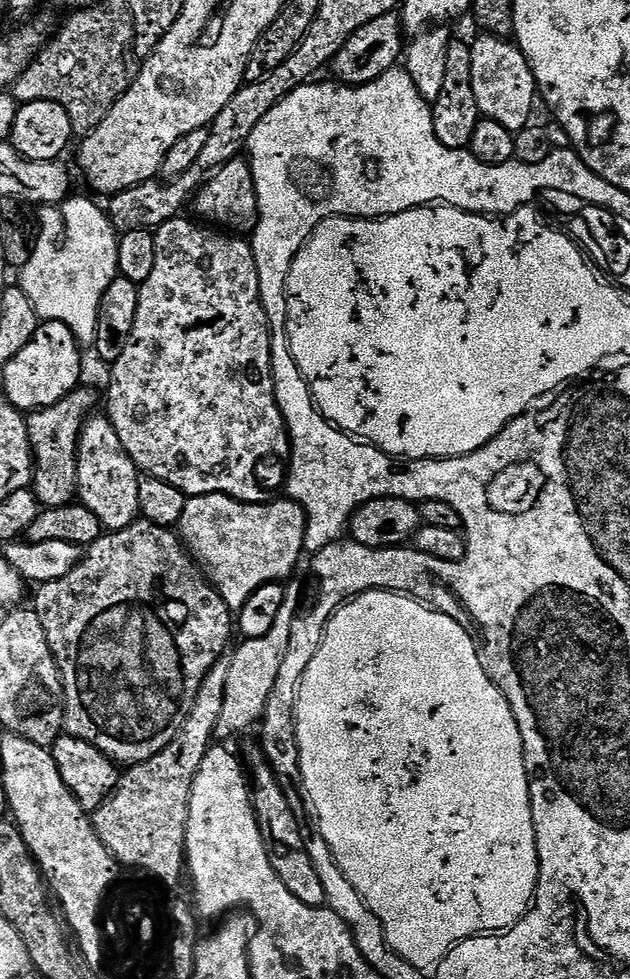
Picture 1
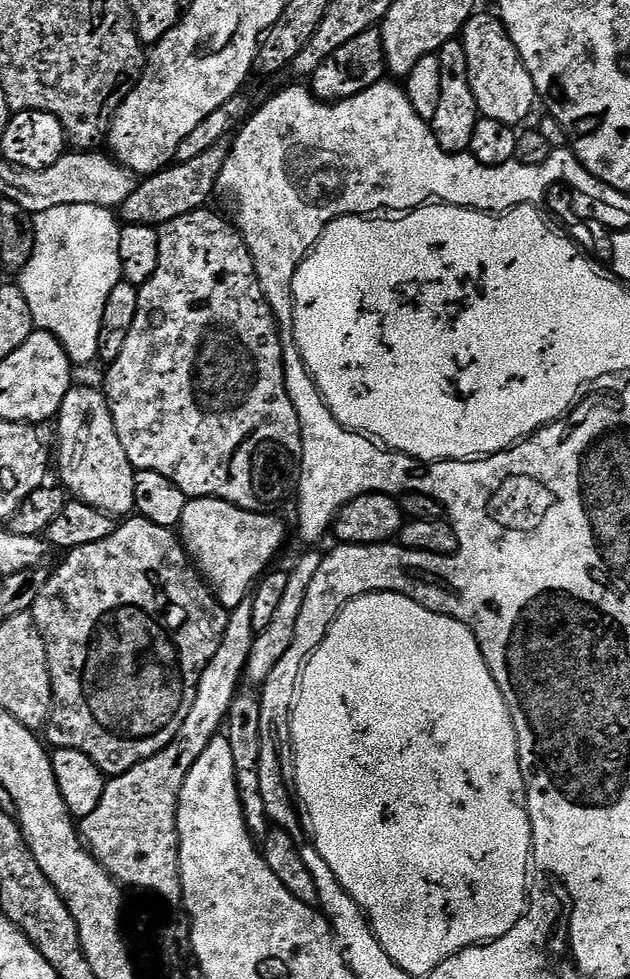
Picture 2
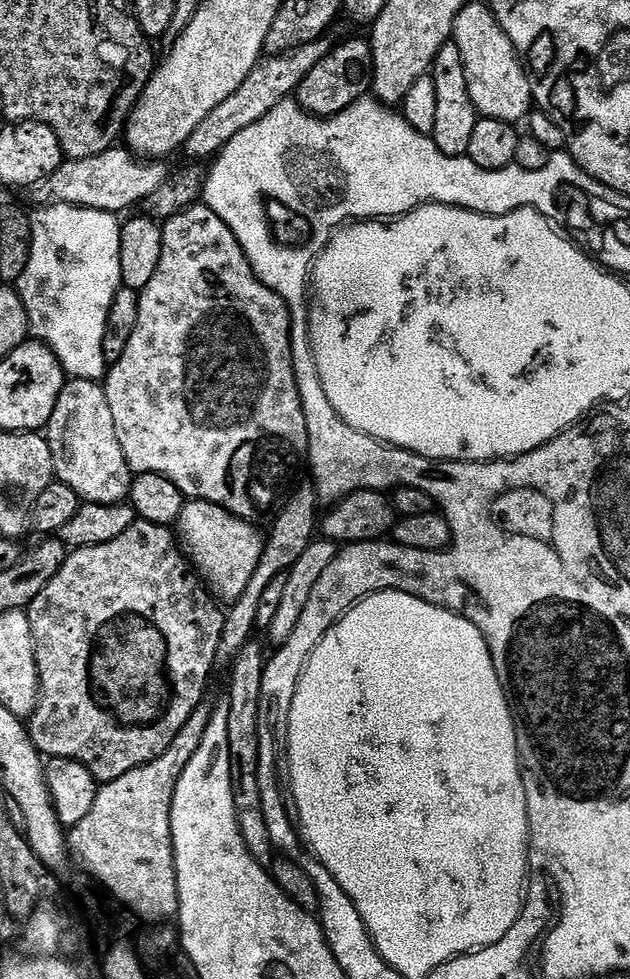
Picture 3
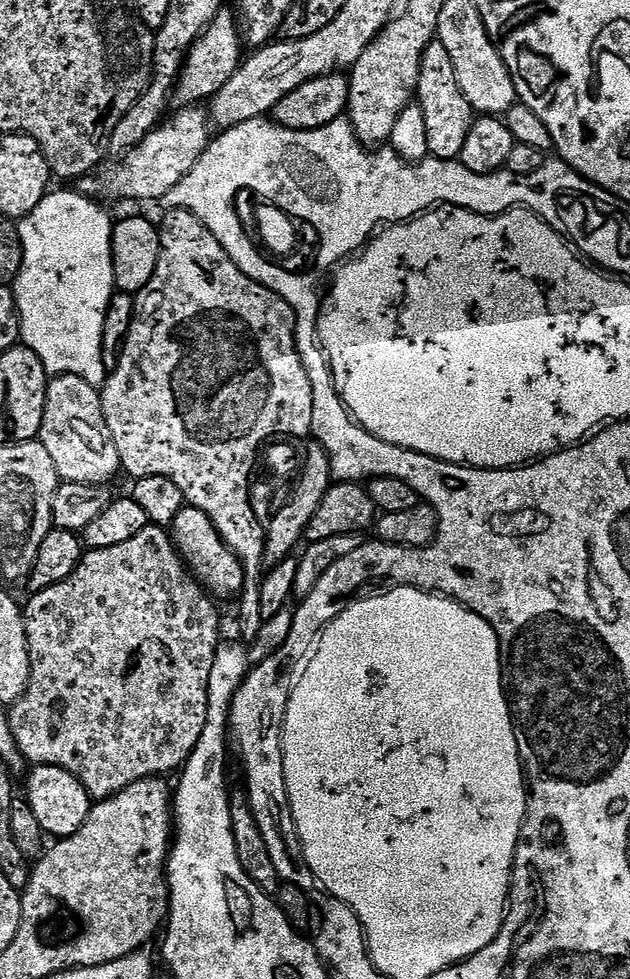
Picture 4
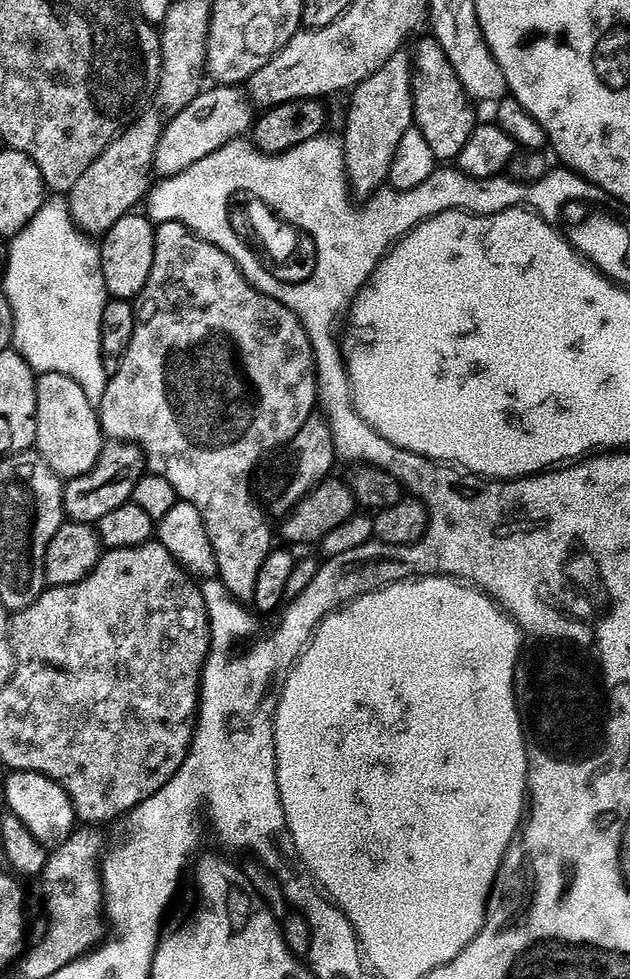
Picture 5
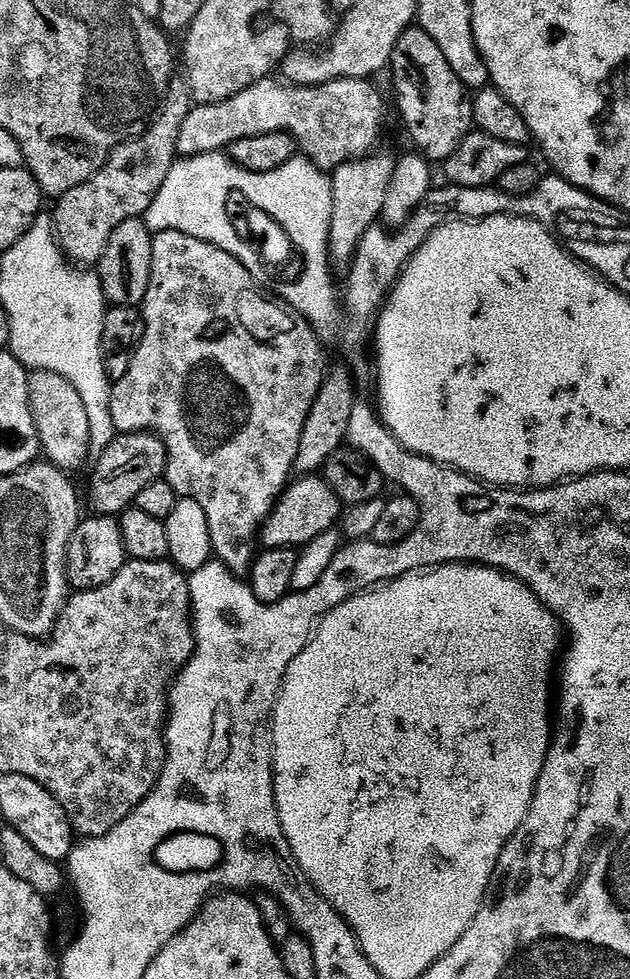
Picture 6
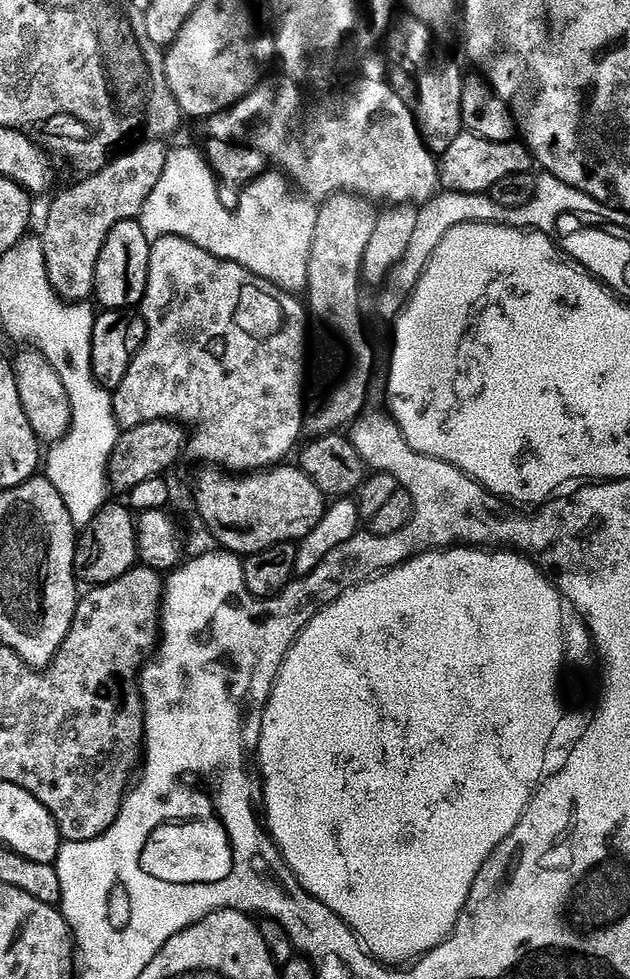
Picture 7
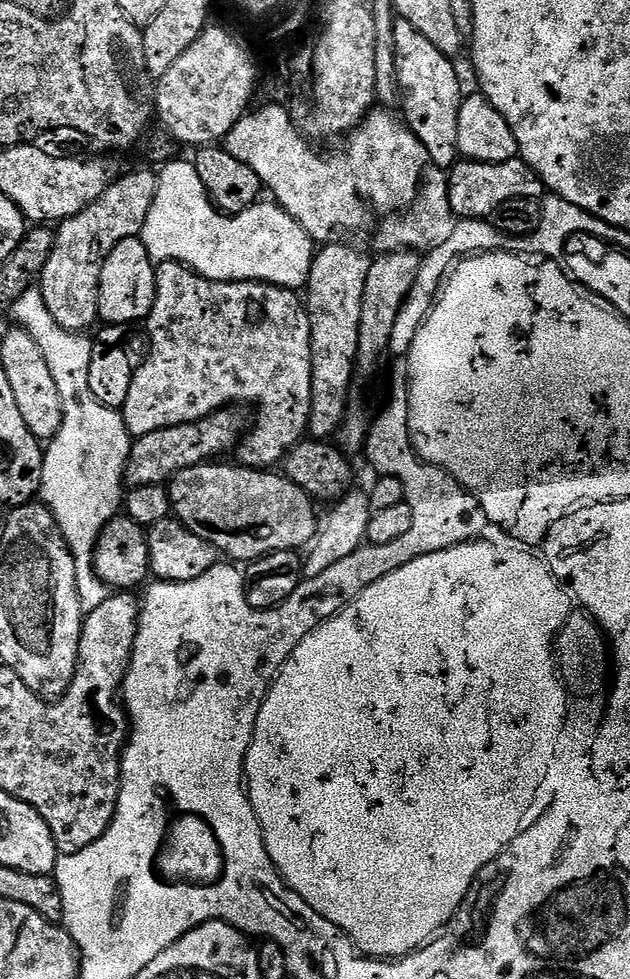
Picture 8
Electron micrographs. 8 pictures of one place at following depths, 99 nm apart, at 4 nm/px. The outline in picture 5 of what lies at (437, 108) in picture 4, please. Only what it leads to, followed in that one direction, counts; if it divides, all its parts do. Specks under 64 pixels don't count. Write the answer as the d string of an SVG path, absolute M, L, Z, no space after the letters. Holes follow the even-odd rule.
M435 38L420 40L416 44L416 52L412 58L412 114L414 126L426 138L430 150L434 150L437 161L456 162L462 154L462 146L470 142L470 134L478 127L473 101L469 100L462 82L458 82L458 74L454 74L454 66L450 66L450 58L446 58L446 50Z

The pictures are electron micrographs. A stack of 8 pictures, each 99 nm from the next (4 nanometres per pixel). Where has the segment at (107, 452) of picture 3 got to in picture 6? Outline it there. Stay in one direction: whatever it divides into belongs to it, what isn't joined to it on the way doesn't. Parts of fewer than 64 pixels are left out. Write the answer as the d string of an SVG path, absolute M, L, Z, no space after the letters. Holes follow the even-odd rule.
M33 371L28 377L28 389L32 417L47 463L65 470L82 467L92 447L90 418L86 418L86 406L82 406L82 394L78 394L78 390L74 390L66 378L53 372Z

